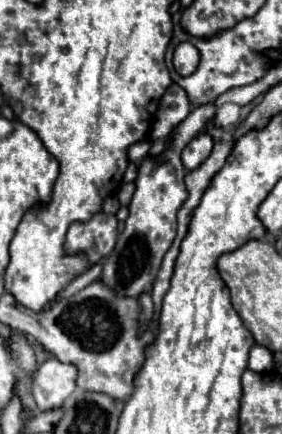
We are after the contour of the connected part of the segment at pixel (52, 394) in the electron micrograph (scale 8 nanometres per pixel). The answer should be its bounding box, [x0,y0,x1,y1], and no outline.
[32,359,76,411]

